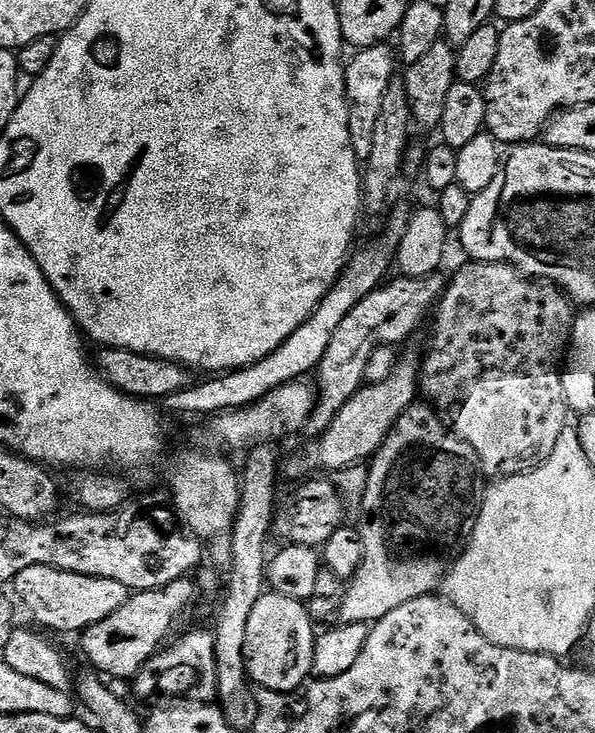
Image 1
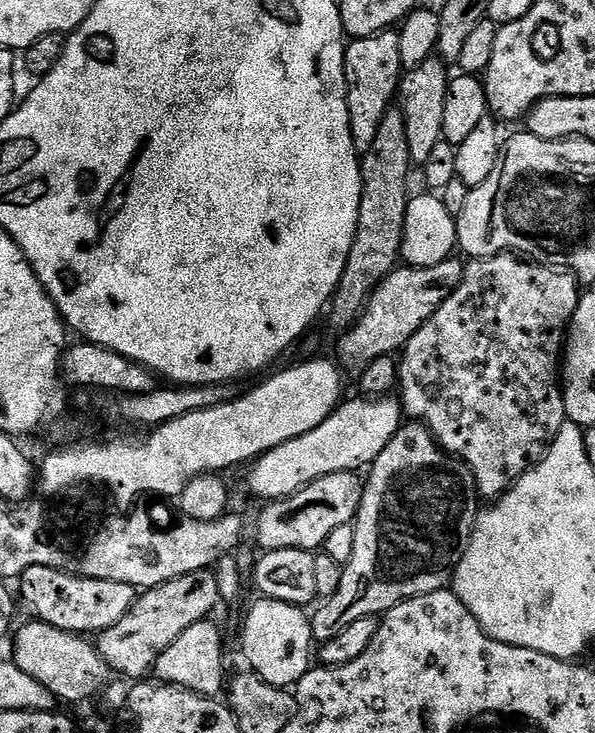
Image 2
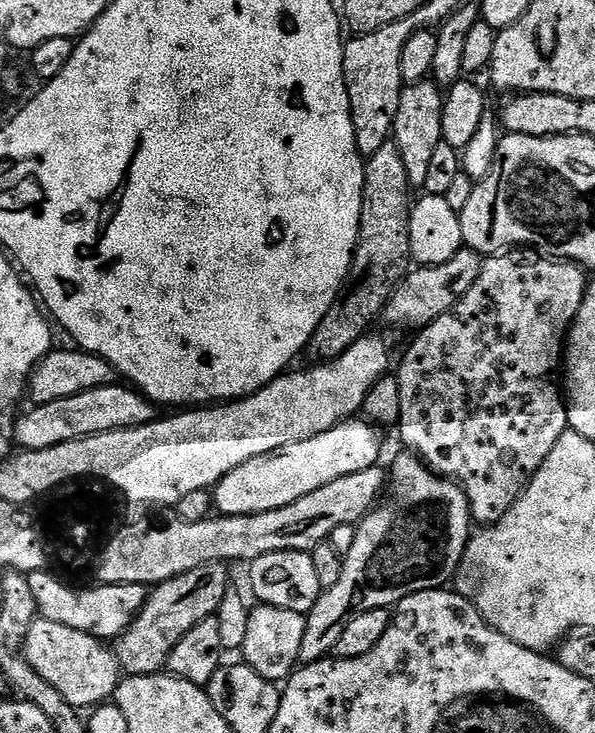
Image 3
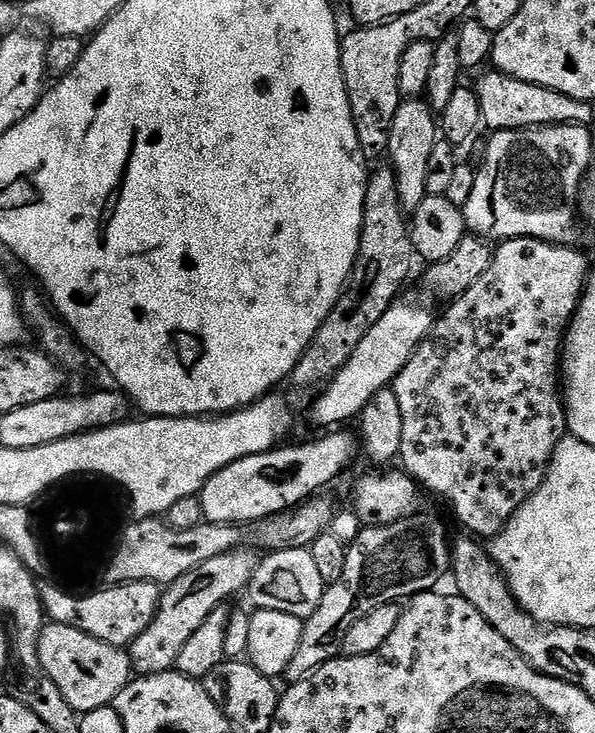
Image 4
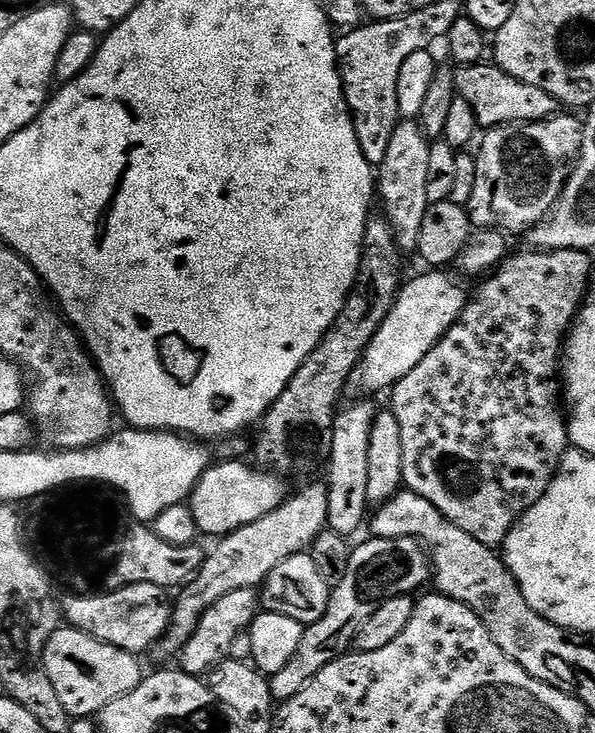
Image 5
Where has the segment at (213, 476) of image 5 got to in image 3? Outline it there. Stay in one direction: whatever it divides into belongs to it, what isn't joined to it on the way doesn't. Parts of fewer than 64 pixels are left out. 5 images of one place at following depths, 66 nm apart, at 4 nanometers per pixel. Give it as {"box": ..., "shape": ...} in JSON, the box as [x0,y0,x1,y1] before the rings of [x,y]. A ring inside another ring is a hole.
{"box":[215,418,381,516],"shape":[[[353,418],[314,438],[306,438],[306,442],[290,442],[290,446],[282,446],[270,454],[250,458],[250,462],[242,462],[216,483],[215,511],[220,516],[240,516],[278,510],[330,482],[337,482],[338,478],[377,467],[381,461],[380,436],[376,431],[377,427],[367,419]]]}

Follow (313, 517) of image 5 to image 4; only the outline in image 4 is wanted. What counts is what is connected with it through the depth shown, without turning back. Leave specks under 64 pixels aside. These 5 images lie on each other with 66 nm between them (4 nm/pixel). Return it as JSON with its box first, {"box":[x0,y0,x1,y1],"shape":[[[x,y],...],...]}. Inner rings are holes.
{"box":[126,546,262,676],"shape":[[[241,546],[202,562],[196,569],[182,574],[172,584],[167,585],[166,591],[161,595],[160,605],[150,622],[150,626],[146,626],[146,630],[142,630],[142,634],[138,634],[138,638],[134,638],[134,642],[128,645],[126,649],[128,657],[132,659],[133,669],[141,676],[153,676],[154,674],[173,671],[176,668],[176,660],[179,658],[182,648],[193,637],[194,632],[210,618],[210,614],[215,608],[227,605],[229,603],[227,600],[231,596],[238,595],[251,582],[252,575],[254,577],[257,575],[261,563],[262,560],[259,555],[256,557],[248,549],[248,546]]]}

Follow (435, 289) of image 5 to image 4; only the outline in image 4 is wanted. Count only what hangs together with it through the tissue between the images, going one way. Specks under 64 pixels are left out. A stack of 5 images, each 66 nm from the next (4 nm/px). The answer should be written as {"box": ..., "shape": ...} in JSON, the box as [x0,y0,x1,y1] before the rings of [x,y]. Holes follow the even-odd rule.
{"box":[312,304,434,430],"shape":[[[393,304],[370,329],[370,334],[362,338],[358,350],[350,354],[350,362],[346,362],[346,366],[342,366],[342,370],[338,370],[338,374],[319,393],[321,396],[312,408],[313,418],[324,430],[333,426],[344,426],[347,420],[355,421],[366,402],[370,402],[370,398],[374,398],[378,390],[389,387],[395,381],[396,375],[404,369],[406,362],[410,362],[414,350],[432,331],[433,323],[434,316],[416,304]]]}

